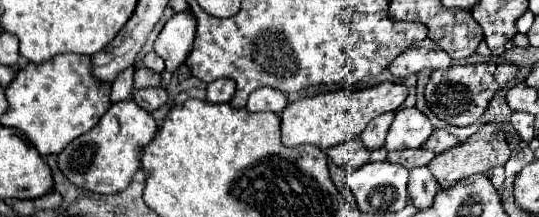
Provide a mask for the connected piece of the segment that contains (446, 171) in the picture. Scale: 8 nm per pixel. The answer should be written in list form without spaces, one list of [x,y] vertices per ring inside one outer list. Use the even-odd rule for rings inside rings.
[[[485,123],[485,125],[481,125],[481,129],[475,135],[471,135],[469,139],[465,139],[451,151],[443,151],[443,155],[435,155],[435,159],[427,167],[435,175],[435,179],[439,181],[441,187],[451,187],[463,177],[469,177],[473,173],[485,173],[497,165],[505,165],[509,155],[511,155],[511,149],[509,149],[503,129],[497,127],[495,123]]]

